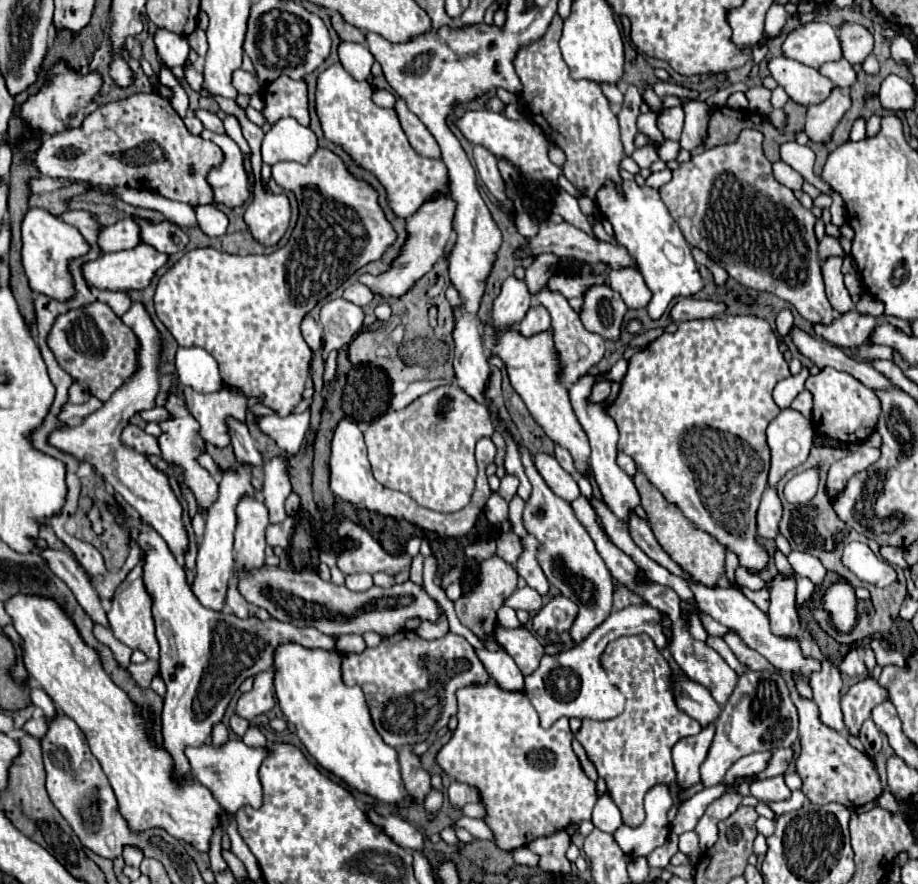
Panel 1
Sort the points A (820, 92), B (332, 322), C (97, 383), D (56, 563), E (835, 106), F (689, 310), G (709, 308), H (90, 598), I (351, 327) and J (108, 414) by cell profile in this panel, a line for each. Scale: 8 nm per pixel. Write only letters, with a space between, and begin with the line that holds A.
A
B I
C
D H
E
F G
J

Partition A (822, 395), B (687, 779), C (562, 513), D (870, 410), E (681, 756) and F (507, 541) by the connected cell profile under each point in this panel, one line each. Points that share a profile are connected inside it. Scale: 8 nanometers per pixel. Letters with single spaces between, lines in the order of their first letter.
A D
B E
C
F

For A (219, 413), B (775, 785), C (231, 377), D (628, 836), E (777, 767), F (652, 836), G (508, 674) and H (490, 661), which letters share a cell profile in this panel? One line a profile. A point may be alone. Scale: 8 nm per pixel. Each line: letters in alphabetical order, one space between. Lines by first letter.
A
B
C
D F
E
G H

